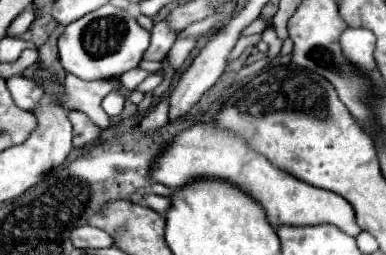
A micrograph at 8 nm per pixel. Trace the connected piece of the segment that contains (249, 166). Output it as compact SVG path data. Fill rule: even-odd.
M196 124L192 128L182 130L176 134L156 156L152 162L152 182L164 184L172 190L176 186L184 186L190 178L198 176L214 176L226 178L238 186L244 186L266 210L270 224L276 226L316 226L316 224L332 224L346 232L348 236L358 236L362 230L356 224L354 210L344 202L342 196L332 194L330 190L314 188L302 180L296 180L288 172L274 168L270 162L264 164L264 156L250 150L242 138L216 130L208 124Z

